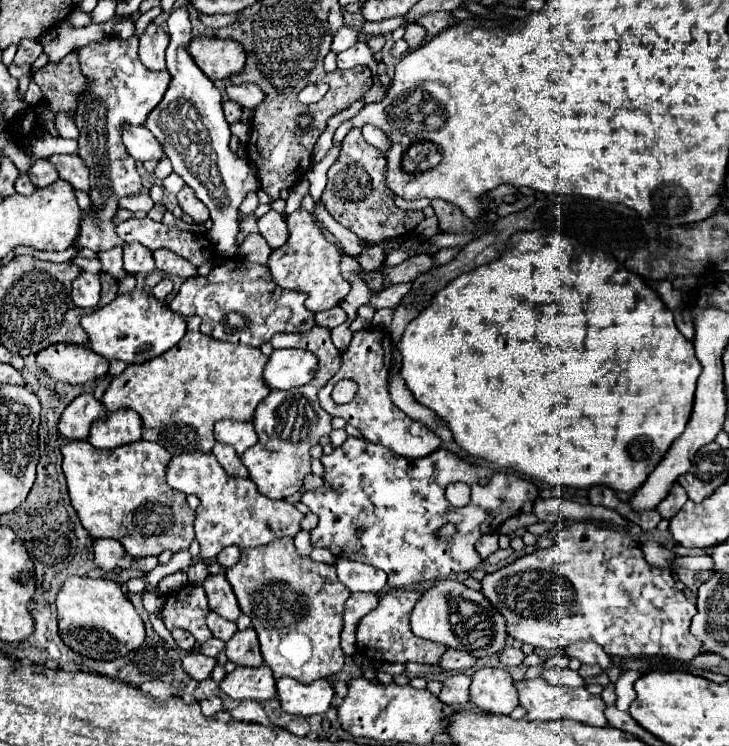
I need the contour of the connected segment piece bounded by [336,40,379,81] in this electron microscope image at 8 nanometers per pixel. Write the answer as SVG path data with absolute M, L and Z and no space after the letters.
M358 40L354 46L350 46L348 50L340 52L336 56L336 62L338 62L338 68L340 70L348 70L348 68L354 68L354 66L364 65L370 68L374 81L378 81L379 74L377 71L378 64L366 44L366 40Z

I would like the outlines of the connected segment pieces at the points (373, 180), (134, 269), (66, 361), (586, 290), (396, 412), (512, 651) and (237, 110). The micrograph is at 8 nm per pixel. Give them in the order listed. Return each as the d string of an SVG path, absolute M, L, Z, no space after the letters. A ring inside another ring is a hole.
M354 128L344 138L340 156L328 170L328 184L322 192L322 202L326 204L326 210L366 244L374 240L410 236L416 224L424 220L424 214L420 210L406 212L396 208L392 192L388 192L388 188L384 186L384 168L384 152L378 152L378 148L362 138L360 128Z
M136 242L124 246L124 270L128 274L150 274L154 268L154 256L148 248Z
M54 344L36 354L38 366L66 384L86 384L108 374L108 360L90 348L76 344Z
M546 230L518 232L512 236L508 252L502 252L498 260L458 276L446 288L436 292L432 304L406 326L398 350L402 352L402 378L414 398L434 410L450 426L454 442L470 456L484 458L502 468L512 468L550 486L590 488L598 484L618 492L634 492L640 488L664 458L670 444L684 432L694 404L696 380L702 372L700 362L694 356L692 342L678 332L672 312L638 274L628 272L612 254L598 250L578 252L568 236Z
M360 330L354 332L354 338L350 342L350 348L342 354L342 366L340 370L334 374L334 378L318 392L318 400L320 406L332 414L332 416L340 416L344 418L350 426L358 428L360 434L376 444L384 444L386 448L390 448L392 452L396 452L398 456L416 460L422 456L428 456L430 452L436 452L442 444L440 436L434 434L428 426L424 426L418 420L408 418L390 398L390 390L388 390L388 374L390 374L390 364L392 364L392 338L390 334L382 332L382 330ZM342 378L350 378L358 382L358 394L350 404L336 404L330 398L330 392L334 388L334 384Z
M508 646L508 648L504 648L504 652L500 652L500 662L504 666L518 666L524 662L524 658L526 658L526 654L520 648Z
M230 100L224 102L224 116L226 116L226 120L228 120L230 124L232 124L232 122L238 122L238 120L240 120L240 114L242 114L242 106L240 106L240 104L230 102Z

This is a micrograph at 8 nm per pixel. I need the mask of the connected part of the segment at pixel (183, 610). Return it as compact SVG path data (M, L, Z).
M184 586L178 592L172 592L166 596L166 604L162 608L162 620L168 630L182 628L188 630L198 644L204 644L212 638L210 628L206 626L206 614L208 614L208 602L206 592L202 586Z

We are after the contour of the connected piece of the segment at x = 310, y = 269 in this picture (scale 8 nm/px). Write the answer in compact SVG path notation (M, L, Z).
M298 208L296 212L292 212L286 218L286 224L288 224L288 234L290 234L288 242L284 246L280 246L278 250L274 250L268 258L268 268L270 268L272 280L284 290L304 292L308 296L306 308L312 314L338 306L352 288L352 284L348 280L344 280L342 272L340 272L340 260L342 260L340 248L326 240L314 214L304 208Z

